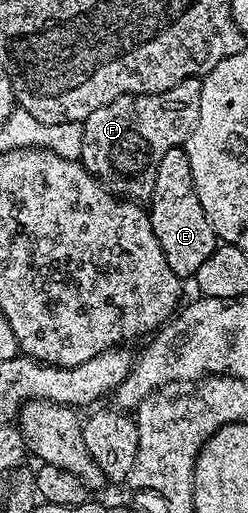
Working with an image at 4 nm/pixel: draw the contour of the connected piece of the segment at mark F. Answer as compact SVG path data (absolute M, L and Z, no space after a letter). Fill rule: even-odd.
M187 77L167 91L155 92L153 95L123 95L100 109L93 110L93 113L82 121L81 150L78 157L80 164L116 195L137 202L148 201L161 158L168 149L184 145L192 126L195 125L200 112L201 88L202 81L198 77Z

